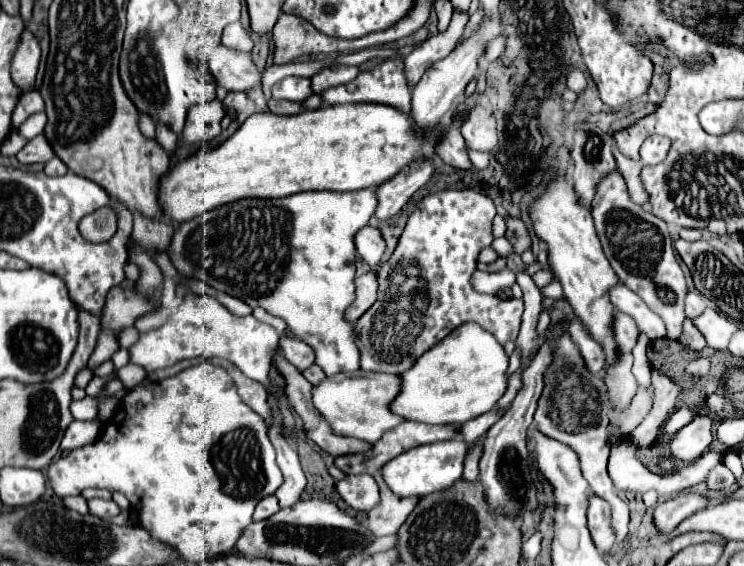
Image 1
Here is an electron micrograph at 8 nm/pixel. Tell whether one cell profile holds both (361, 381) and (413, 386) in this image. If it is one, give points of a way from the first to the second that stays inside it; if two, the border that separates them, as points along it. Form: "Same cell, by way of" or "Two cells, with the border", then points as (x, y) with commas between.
Two cells, with the border (400, 375), (403, 385), (401, 385), (400, 395), (395, 399), (395, 402), (392, 402), (391, 409), (392, 412), (403, 416), (405, 421)

